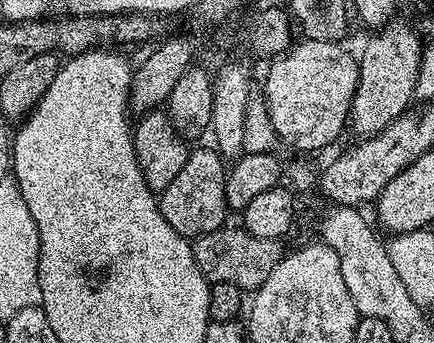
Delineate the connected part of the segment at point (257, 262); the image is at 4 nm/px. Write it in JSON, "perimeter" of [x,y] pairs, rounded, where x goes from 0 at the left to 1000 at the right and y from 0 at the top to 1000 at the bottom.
{"perimeter":[[[514,656],[488,679],[470,679],[459,697],[445,700],[447,746],[461,796],[484,825],[523,825],[544,831],[560,854],[585,854],[608,831],[618,802],[654,746],[650,697],[618,691],[581,691],[555,656]]]}

